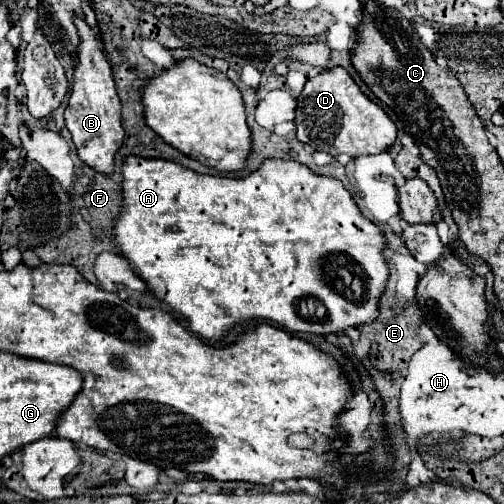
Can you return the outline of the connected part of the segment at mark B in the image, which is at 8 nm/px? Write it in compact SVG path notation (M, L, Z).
M83 17L75 21L81 43L77 65L73 73L73 89L69 97L69 105L65 109L65 123L77 147L77 155L83 163L93 167L95 171L103 171L107 175L113 173L115 153L123 143L123 127L121 127L121 101L115 91L115 81L111 75L111 65L103 53L103 45L99 41L97 29L91 27Z

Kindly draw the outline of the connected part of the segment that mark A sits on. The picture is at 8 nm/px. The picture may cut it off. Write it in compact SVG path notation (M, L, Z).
M129 157L123 163L123 199L125 199L125 211L119 215L113 229L115 245L121 249L121 255L135 267L137 275L147 283L149 291L157 299L165 301L169 307L177 309L183 315L183 319L187 319L189 329L205 339L221 341L235 325L249 321L273 321L279 327L293 333L337 335L347 327L361 327L365 323L373 323L379 317L379 301L389 281L389 265L387 259L383 257L387 239L383 231L359 211L351 193L343 187L339 179L315 175L303 163L283 161L283 159L267 159L263 167L259 167L255 173L237 179L237 177L201 175L163 159Z

